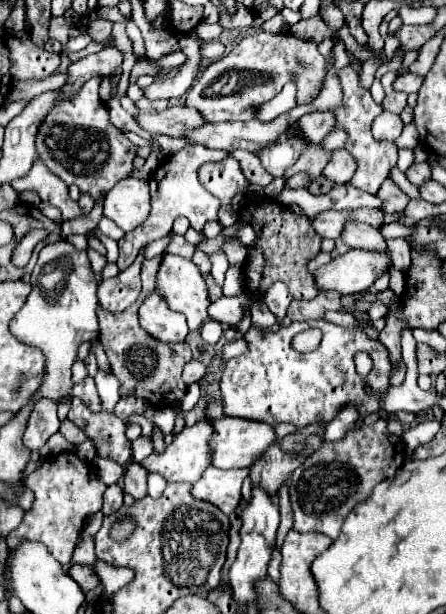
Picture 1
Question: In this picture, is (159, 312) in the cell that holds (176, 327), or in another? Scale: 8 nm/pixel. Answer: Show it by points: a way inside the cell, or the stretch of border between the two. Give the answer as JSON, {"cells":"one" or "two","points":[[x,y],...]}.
{"cells":"one","points":[[167,319]]}

